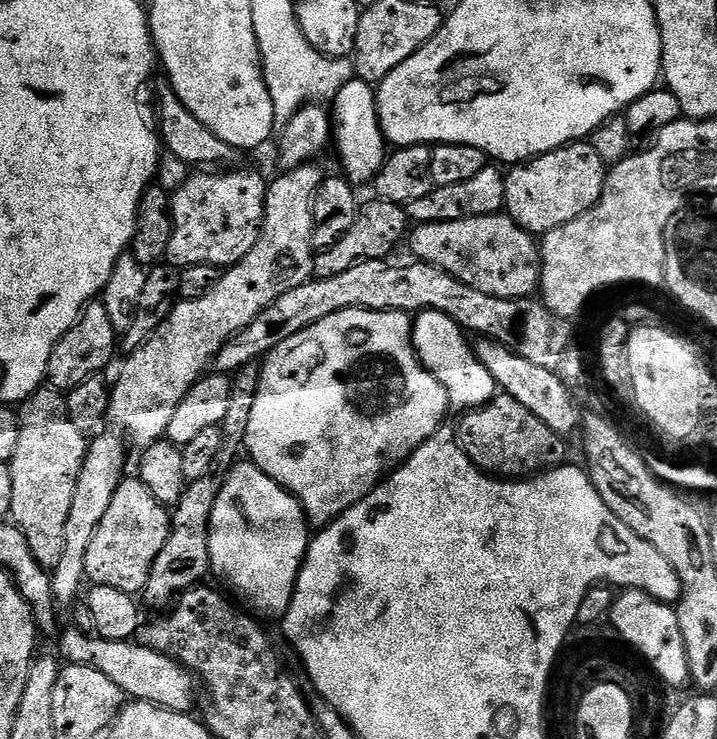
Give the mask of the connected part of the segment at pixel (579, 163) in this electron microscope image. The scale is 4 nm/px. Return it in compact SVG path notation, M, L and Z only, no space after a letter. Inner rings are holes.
M573 142L565 144L562 148L555 148L541 156L535 156L533 160L525 160L523 164L517 164L507 169L504 181L506 182L506 198L504 207L507 215L513 222L522 226L533 234L543 234L562 226L566 222L574 222L582 214L586 214L598 202L598 198L604 189L606 165L602 158L588 142Z

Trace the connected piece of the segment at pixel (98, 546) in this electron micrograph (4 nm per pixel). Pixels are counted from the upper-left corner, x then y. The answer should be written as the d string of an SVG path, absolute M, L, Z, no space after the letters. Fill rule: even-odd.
M125 478L118 490L114 490L114 499L110 501L110 507L106 509L106 515L86 550L85 577L95 586L110 586L129 594L143 593L150 570L154 566L154 558L158 558L158 554L162 554L162 546L166 546L169 523L169 509L160 504L150 494L150 490L146 490L142 481L138 478Z

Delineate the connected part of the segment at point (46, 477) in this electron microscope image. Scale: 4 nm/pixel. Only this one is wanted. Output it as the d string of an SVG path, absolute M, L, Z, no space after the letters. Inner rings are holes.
M40 387L32 397L23 401L18 415L20 417L18 450L14 450L8 464L12 487L10 520L26 538L30 554L34 554L38 566L51 570L58 566L58 562L62 562L66 518L70 518L70 505L74 502L74 486L78 486L78 474L84 465L89 441L85 433L80 432L78 426L74 426L74 422L70 422L65 393L57 392L55 388Z

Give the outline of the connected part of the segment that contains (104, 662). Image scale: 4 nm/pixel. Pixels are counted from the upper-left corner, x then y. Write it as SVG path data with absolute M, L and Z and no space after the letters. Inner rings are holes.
M69 626L60 636L60 652L59 655L67 663L86 666L98 670L98 674L106 674L106 678L110 678L110 682L114 682L114 686L118 686L118 690L133 701L145 700L148 704L158 705L159 708L169 708L172 712L185 714L191 713L197 703L198 692L188 669L181 668L175 660L161 652L145 648L139 642L103 640L101 636Z

